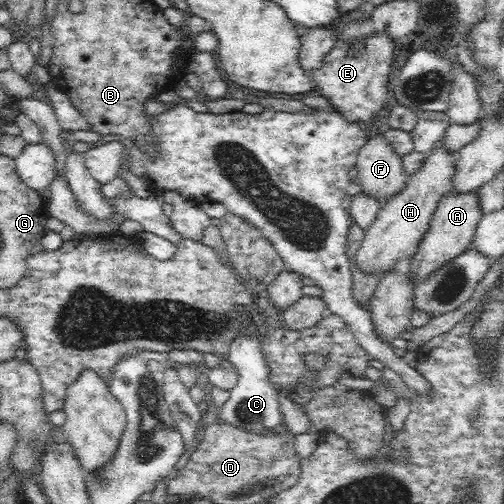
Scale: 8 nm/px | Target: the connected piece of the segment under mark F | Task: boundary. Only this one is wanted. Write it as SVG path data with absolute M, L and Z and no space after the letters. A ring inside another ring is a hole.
M376 134L366 141L359 151L356 167L358 172L355 180L361 190L374 195L382 205L404 188L409 177L404 173L401 157L383 134Z

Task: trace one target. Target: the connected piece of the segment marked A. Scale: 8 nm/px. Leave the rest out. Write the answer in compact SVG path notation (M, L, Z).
M450 191L440 199L434 211L430 229L426 232L424 239L420 241L416 254L411 257L408 275L416 281L416 284L470 247L482 215L477 191L465 193Z

